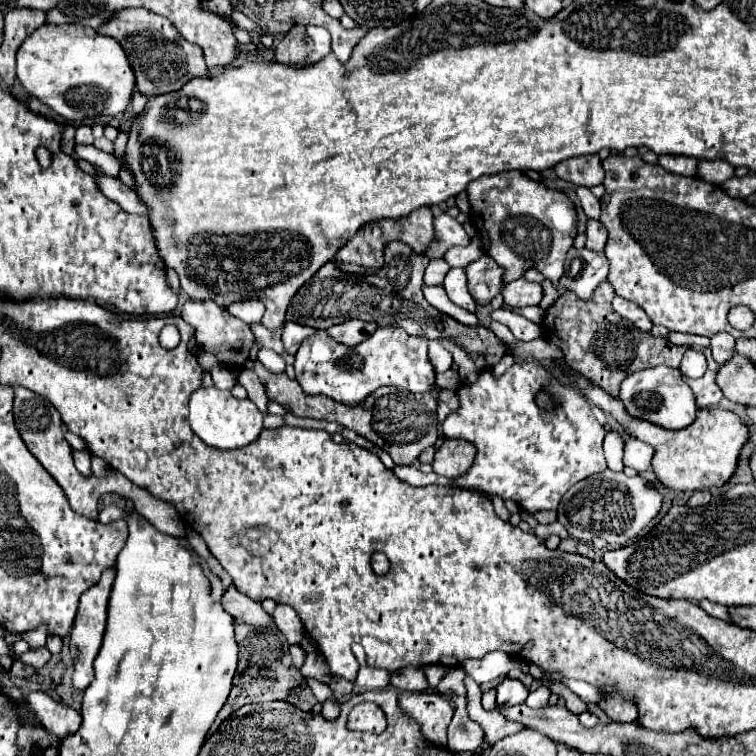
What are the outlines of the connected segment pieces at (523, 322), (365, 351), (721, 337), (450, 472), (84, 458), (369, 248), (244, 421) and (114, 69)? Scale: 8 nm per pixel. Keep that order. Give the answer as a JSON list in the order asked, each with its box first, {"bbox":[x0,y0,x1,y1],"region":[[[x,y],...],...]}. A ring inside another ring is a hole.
[{"bbox":[491,308,539,342],"region":[[[505,308],[493,310],[491,318],[505,324],[513,332],[513,336],[521,342],[529,342],[529,340],[539,338],[539,324],[535,324],[535,322],[531,322],[531,320],[511,312],[511,310],[505,310]]]},{"bbox":[295,328,435,406],"region":[[[377,328],[365,342],[361,342],[355,348],[347,348],[331,340],[325,330],[317,330],[311,338],[303,340],[301,348],[295,354],[297,382],[301,384],[305,394],[325,394],[347,406],[355,406],[363,402],[379,386],[397,386],[397,388],[407,388],[409,392],[427,394],[431,392],[431,386],[435,384],[435,370],[427,358],[427,344],[429,344],[427,338],[409,336],[401,328]]]},{"bbox":[711,334,735,366],"region":[[[717,334],[711,338],[711,354],[723,366],[735,354],[735,338],[731,334]]]},{"bbox":[433,440,475,480],"region":[[[445,440],[443,446],[435,452],[433,472],[451,480],[459,478],[471,468],[475,454],[475,446],[467,440]]]},{"bbox":[73,450,91,476],"region":[[[73,450],[73,458],[75,458],[75,468],[83,474],[83,476],[91,476],[91,454],[89,452],[77,452]]]},{"bbox":[335,208,435,268],"region":[[[419,208],[415,212],[411,212],[407,218],[401,220],[383,220],[377,224],[369,224],[365,228],[359,230],[359,234],[355,234],[335,256],[335,260],[339,262],[349,262],[349,264],[359,264],[359,266],[367,266],[367,268],[381,268],[383,266],[383,256],[385,256],[385,246],[389,242],[405,242],[407,246],[411,246],[413,252],[417,254],[425,254],[427,246],[433,242],[431,238],[435,238],[435,230],[433,230],[433,212],[431,208]]]},{"bbox":[189,388,263,450],"region":[[[197,388],[189,400],[189,422],[191,430],[209,446],[221,450],[243,448],[251,444],[263,430],[263,414],[249,402],[249,398],[239,400],[229,390],[217,388]]]},{"bbox":[17,22,135,120],"region":[[[45,22],[33,34],[29,34],[29,38],[25,38],[25,44],[21,44],[17,50],[17,80],[21,82],[27,94],[39,98],[43,104],[47,104],[67,120],[117,116],[129,104],[135,88],[133,70],[119,42],[97,34],[89,26],[79,26],[79,24],[57,26]]]}]

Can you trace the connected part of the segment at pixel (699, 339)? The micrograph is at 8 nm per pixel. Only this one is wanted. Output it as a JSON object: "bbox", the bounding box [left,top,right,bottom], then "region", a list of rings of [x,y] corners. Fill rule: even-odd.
{"bbox":[667,332,709,348],"region":[[[669,332],[667,340],[677,346],[689,346],[689,348],[707,348],[709,338],[705,336],[693,336],[693,334],[681,334],[681,332]]]}

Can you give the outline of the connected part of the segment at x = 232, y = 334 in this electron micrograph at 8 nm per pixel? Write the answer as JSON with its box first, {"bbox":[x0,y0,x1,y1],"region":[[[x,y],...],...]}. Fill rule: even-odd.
{"bbox":[181,302,255,370],"region":[[[189,302],[187,306],[183,306],[181,318],[187,320],[187,322],[195,322],[195,324],[199,322],[201,324],[201,326],[195,326],[195,328],[197,330],[203,328],[203,334],[199,332],[199,334],[195,334],[195,338],[203,340],[203,342],[199,342],[199,346],[203,348],[203,352],[215,354],[217,360],[223,366],[227,366],[227,368],[233,368],[233,370],[245,368],[245,364],[249,360],[249,352],[251,352],[253,342],[255,342],[255,336],[253,336],[251,328],[243,320],[235,318],[233,314],[229,314],[227,308],[219,308],[215,302],[203,302],[203,308],[199,310],[199,318],[197,318],[197,308],[193,308],[193,306],[195,306],[193,302]]]}

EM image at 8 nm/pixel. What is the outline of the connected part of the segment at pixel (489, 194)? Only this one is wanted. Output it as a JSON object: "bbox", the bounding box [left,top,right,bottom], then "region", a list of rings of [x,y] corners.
{"bbox":[467,172,577,284],"region":[[[501,172],[501,174],[473,180],[467,186],[467,194],[469,194],[469,202],[471,202],[471,220],[483,238],[483,250],[485,250],[485,254],[493,256],[493,260],[505,270],[507,282],[521,278],[523,270],[527,270],[527,268],[537,268],[553,284],[559,282],[559,278],[563,274],[565,254],[571,248],[573,238],[577,234],[575,208],[565,194],[561,194],[557,190],[549,190],[543,184],[529,180],[523,172]]]}

